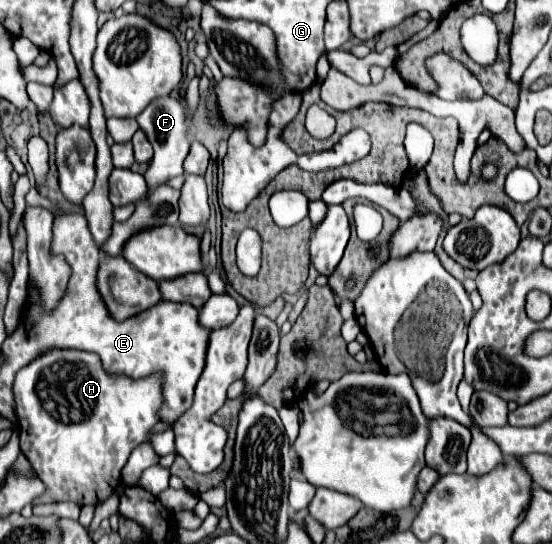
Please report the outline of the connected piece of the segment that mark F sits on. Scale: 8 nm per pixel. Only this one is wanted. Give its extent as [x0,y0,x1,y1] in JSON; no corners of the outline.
[136,96,190,190]

